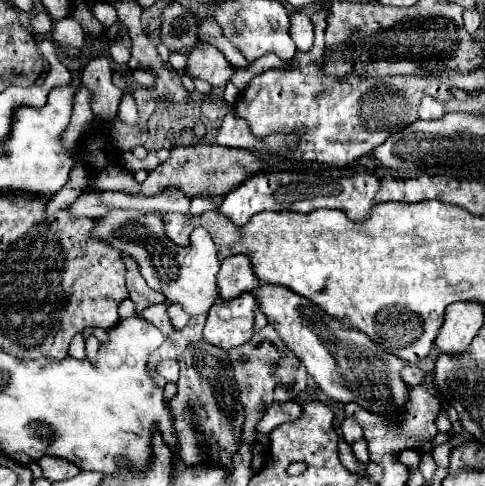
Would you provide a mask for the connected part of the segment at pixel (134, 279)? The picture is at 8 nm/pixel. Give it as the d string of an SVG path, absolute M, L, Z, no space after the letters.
M124 255L122 259L124 259L126 269L128 269L128 273L126 273L126 283L128 283L130 299L136 303L136 313L140 315L146 307L150 307L150 305L154 305L154 303L164 303L166 297L164 297L162 293L158 293L158 291L152 291L152 289L146 285L144 277L140 275L138 263L136 263L132 257L128 257L128 255Z

